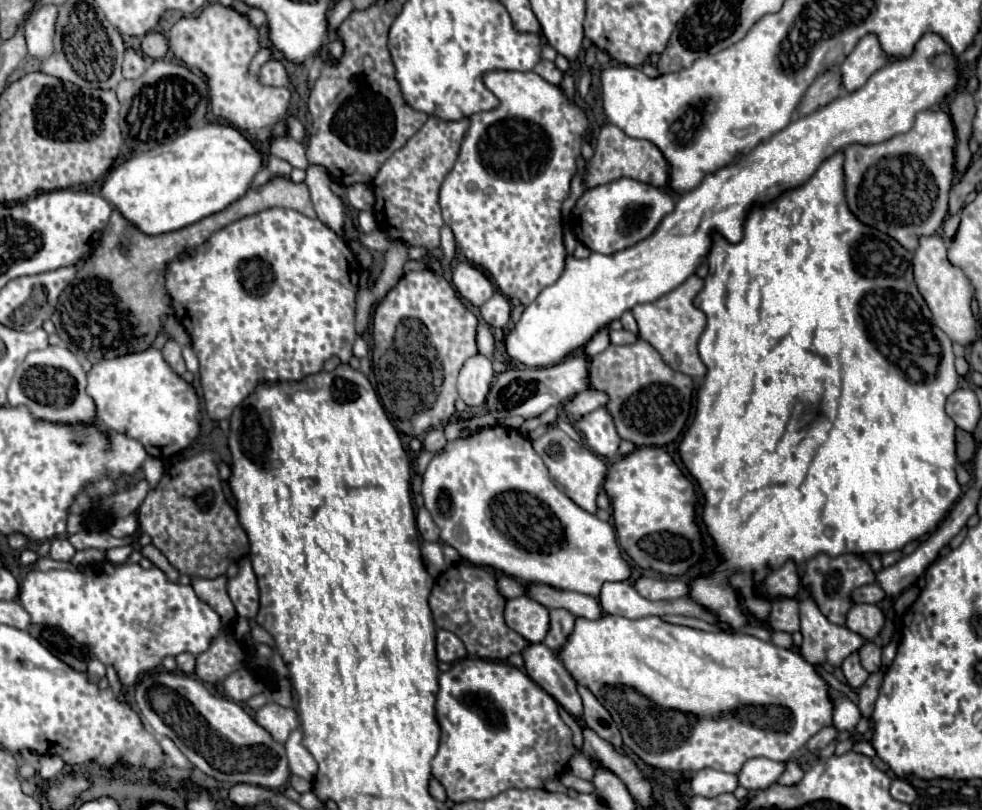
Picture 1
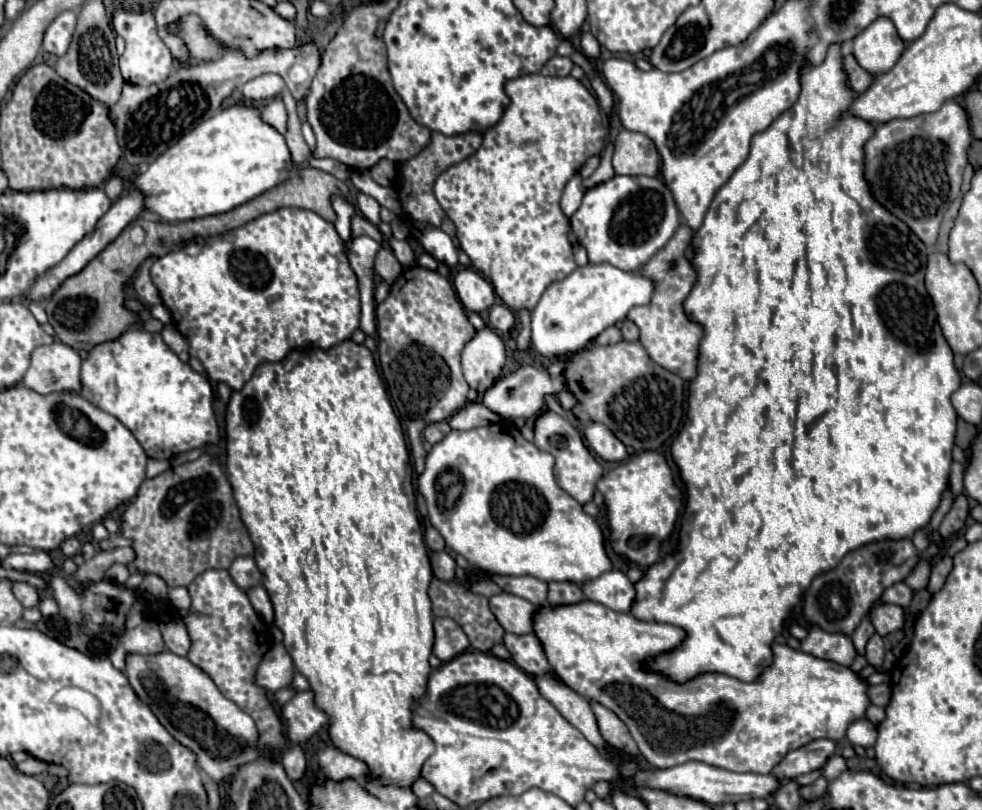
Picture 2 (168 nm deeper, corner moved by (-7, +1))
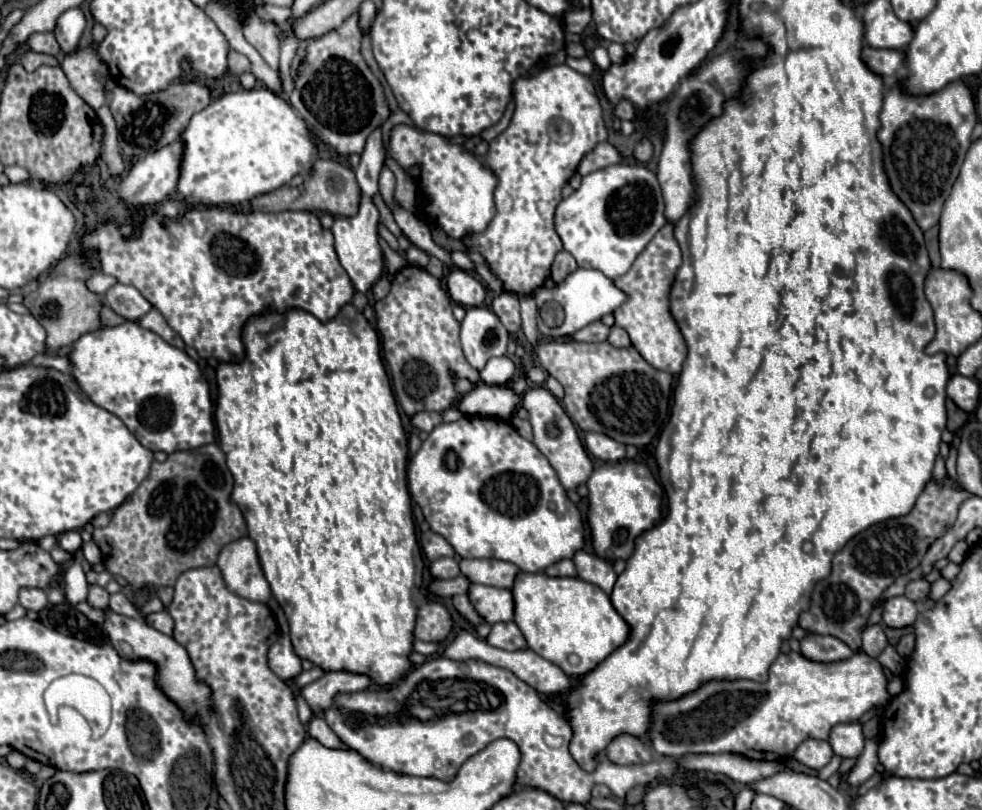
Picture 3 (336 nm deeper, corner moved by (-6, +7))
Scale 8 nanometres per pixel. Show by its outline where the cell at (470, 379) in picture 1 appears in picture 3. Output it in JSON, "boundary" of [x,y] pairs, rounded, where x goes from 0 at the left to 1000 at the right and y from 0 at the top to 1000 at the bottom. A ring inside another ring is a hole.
{"boundary":[[[496,379],[476,381],[469,396],[469,431],[476,448],[490,458],[504,438],[514,438],[518,411]]]}

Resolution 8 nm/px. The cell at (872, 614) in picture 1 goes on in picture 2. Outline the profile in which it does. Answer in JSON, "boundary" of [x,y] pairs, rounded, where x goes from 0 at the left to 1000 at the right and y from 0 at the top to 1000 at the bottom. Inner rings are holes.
{"boundary":[[[894,747],[888,754],[888,769],[894,784],[904,784],[908,779],[914,779],[921,774],[921,752],[916,747]]]}

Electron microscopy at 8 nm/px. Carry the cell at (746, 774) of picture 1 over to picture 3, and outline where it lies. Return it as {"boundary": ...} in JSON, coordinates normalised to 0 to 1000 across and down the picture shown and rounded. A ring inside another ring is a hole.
{"boundary":[[[822,912],[822,915],[818,915],[818,917],[810,925],[808,935],[810,935],[814,942],[818,942],[820,947],[832,952],[832,949],[840,947],[840,944],[846,940],[848,925],[846,925],[844,915]]]}

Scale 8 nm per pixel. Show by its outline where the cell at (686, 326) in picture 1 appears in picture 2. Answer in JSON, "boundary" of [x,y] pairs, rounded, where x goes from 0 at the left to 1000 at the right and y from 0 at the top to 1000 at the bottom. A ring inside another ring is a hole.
{"boundary":[[[692,278],[692,283],[684,290],[684,295],[652,332],[654,340],[662,344],[666,352],[664,372],[662,377],[646,379],[640,384],[640,394],[652,406],[650,421],[660,433],[662,443],[670,448],[672,453],[688,460],[697,470],[707,468],[709,446],[711,446],[711,426],[715,419],[715,404],[711,404],[709,399],[703,399],[703,394],[699,394],[699,386],[695,381],[695,374],[699,364],[703,362],[709,344],[709,335],[697,315],[703,295],[705,295],[705,283],[701,278]]]}

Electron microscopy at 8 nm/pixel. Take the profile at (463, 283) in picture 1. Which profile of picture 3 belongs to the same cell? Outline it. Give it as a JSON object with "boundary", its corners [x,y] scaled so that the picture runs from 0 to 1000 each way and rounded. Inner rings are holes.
{"boundary":[[[463,332],[455,342],[455,359],[461,372],[474,377],[474,379],[486,379],[494,374],[496,359],[490,344],[478,335]]]}

